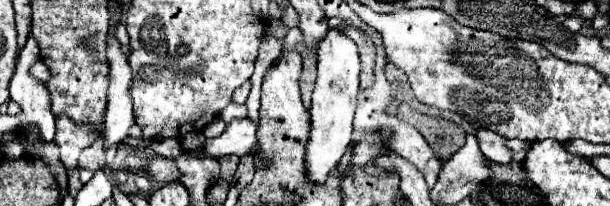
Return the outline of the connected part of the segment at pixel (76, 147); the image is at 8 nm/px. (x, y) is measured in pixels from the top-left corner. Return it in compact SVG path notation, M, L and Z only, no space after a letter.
M66 116L56 118L56 144L60 146L60 162L66 170L78 166L80 152L90 146L96 138L100 136L92 132L90 126L76 126Z

